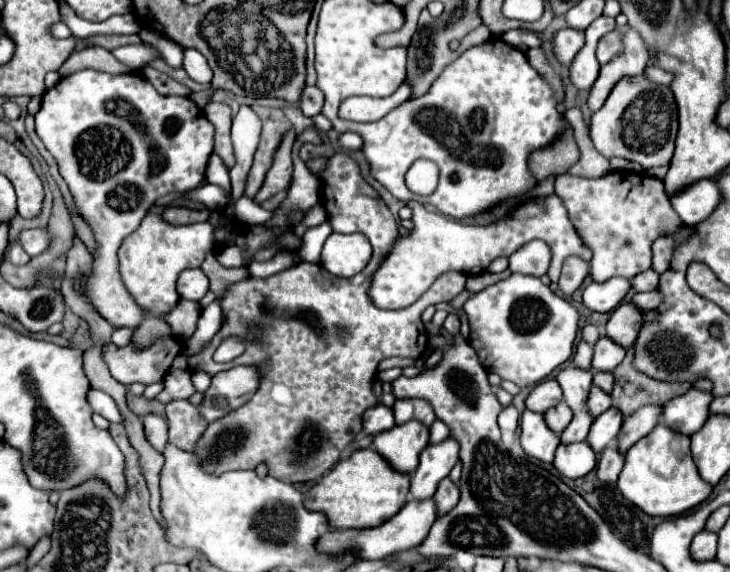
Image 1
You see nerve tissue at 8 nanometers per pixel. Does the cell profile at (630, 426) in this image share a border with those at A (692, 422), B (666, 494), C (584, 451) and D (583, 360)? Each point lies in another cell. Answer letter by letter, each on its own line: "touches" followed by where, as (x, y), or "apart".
A: touches (659, 415)
B: touches (640, 438)
C: apart
D: apart

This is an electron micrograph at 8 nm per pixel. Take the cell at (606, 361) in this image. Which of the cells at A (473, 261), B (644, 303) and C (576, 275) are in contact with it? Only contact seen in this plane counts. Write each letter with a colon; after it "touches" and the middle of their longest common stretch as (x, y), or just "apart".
A: apart
B: apart
C: apart

